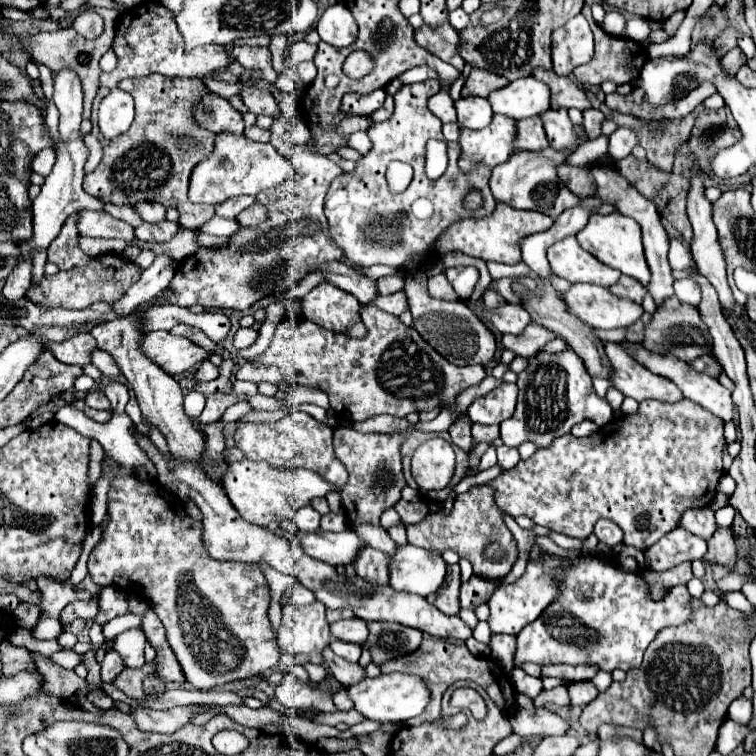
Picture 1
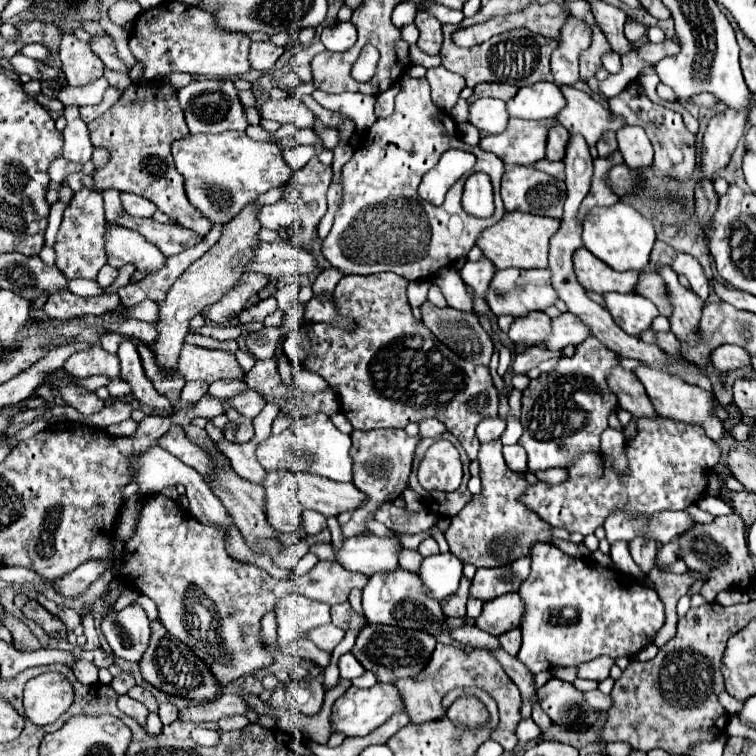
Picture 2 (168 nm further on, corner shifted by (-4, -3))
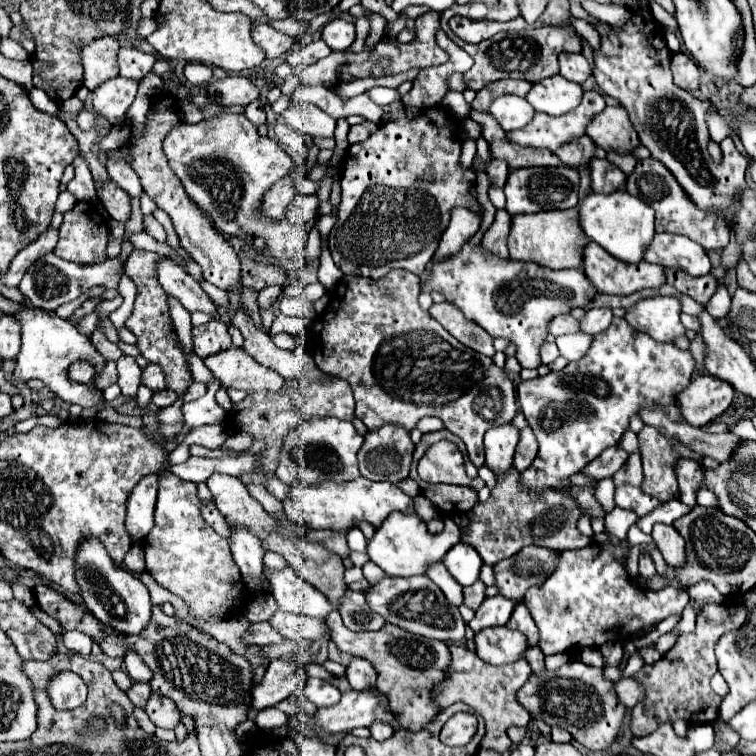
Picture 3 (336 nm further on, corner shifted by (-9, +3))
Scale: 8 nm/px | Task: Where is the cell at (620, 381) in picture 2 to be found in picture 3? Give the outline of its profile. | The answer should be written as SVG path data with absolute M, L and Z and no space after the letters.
M642 410L640 418L644 420L644 424L658 428L658 432L666 434L668 438L676 438L676 440L684 442L684 446L688 446L690 450L694 450L702 456L714 458L716 462L728 460L740 442L740 438L732 432L706 434L700 428L690 426L688 422L672 422L660 410Z

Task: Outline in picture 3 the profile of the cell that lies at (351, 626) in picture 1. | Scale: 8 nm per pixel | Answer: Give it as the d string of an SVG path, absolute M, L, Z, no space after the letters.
M276 612L268 620L284 638L290 640L320 640L324 634L328 634L328 626L324 620L310 618L310 616L298 616L298 614L286 614L286 612Z

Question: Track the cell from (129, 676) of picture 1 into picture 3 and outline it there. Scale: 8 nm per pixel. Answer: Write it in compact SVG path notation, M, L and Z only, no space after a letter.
M158 694L150 696L150 702L146 706L146 714L150 716L150 720L156 726L168 728L168 730L174 730L182 722L180 710L174 706L174 702L170 698L160 698Z

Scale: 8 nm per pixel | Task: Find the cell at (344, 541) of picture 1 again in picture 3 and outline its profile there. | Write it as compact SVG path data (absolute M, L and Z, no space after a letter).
M393 512L376 530L374 538L368 542L368 556L388 576L410 578L410 576L426 574L426 570L434 562L442 562L444 554L460 542L460 528L455 522L446 518L444 524L444 530L440 534L430 534L426 528L426 522L416 512Z

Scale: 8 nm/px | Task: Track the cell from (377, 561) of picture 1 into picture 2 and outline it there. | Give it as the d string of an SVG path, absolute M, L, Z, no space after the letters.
M395 568L393 572L377 572L369 578L367 586L363 588L363 612L369 622L423 630L433 636L439 636L443 632L445 616L439 608L439 602L425 596L421 580L403 568Z

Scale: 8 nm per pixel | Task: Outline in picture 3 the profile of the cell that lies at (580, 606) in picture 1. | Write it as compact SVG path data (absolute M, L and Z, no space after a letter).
M628 540L566 550L560 554L556 572L542 586L526 592L524 604L540 630L538 646L546 656L584 646L602 646L604 642L626 642L642 628L658 624L672 612L686 608L688 594L674 586L664 586L656 592L634 588L624 566L628 550Z

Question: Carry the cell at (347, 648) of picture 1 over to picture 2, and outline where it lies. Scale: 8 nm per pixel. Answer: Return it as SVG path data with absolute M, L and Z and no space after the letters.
M347 652L339 658L339 670L341 670L341 680L345 680L345 678L353 680L357 676L363 676L363 672L365 672L365 668L359 664L359 660L351 652Z

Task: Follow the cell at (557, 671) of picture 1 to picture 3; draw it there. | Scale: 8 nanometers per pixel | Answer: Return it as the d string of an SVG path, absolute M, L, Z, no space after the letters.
M609 642L608 646L606 644L602 645L602 654L604 654L604 660L608 666L618 666L623 660L624 651L623 645L620 642Z

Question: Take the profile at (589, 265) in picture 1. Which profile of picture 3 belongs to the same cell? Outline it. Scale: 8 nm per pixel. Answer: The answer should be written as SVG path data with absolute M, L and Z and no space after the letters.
M590 242L584 250L584 272L590 278L590 282L602 290L602 294L616 294L616 296L630 296L634 292L646 290L646 288L660 288L666 284L666 268L658 266L658 264L650 264L646 260L638 262L638 264L628 264L628 262L620 262L618 258L614 258L612 254L608 254L602 246L598 246L596 242Z

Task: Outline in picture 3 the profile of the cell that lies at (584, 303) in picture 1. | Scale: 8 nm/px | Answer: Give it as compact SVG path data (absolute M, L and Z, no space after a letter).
M654 296L636 302L626 310L626 322L636 330L650 334L658 342L674 342L684 336L680 322L682 302L676 296Z

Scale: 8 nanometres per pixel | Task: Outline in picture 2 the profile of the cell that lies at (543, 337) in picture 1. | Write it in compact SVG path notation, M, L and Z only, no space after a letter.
M565 312L559 318L551 320L551 334L541 342L547 350L563 350L565 346L581 344L589 336L589 330L577 320L577 316Z

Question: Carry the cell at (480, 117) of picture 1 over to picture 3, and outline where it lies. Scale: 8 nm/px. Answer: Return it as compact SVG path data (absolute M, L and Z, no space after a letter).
M508 94L492 102L490 114L498 120L498 124L506 132L510 132L510 130L520 130L522 126L526 126L534 118L536 110L526 102L526 98Z

